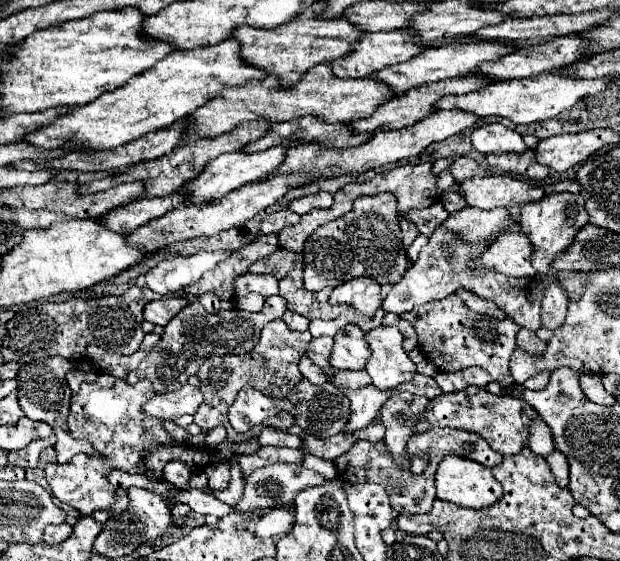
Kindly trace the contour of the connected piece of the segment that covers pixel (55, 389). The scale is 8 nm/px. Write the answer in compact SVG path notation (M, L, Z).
M45 357L35 363L21 365L17 383L19 383L19 405L29 419L45 421L53 427L53 433L57 437L55 451L57 451L57 463L69 463L77 453L93 453L93 447L87 441L73 439L67 427L67 417L69 417L69 403L71 403L71 389L65 381L67 371L73 369L73 363L63 359L63 357Z

